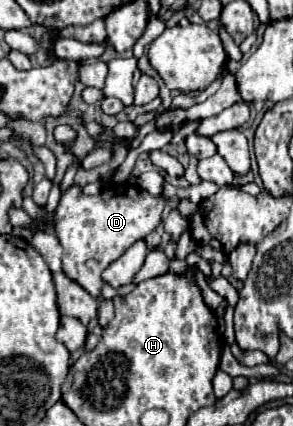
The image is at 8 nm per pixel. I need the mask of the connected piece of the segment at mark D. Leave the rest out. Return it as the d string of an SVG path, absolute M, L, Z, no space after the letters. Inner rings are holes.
M135 183L105 187L99 195L83 195L79 185L71 185L55 211L55 235L63 247L63 273L79 283L91 297L101 295L101 273L119 259L135 241L145 239L159 223L165 201L153 197Z

